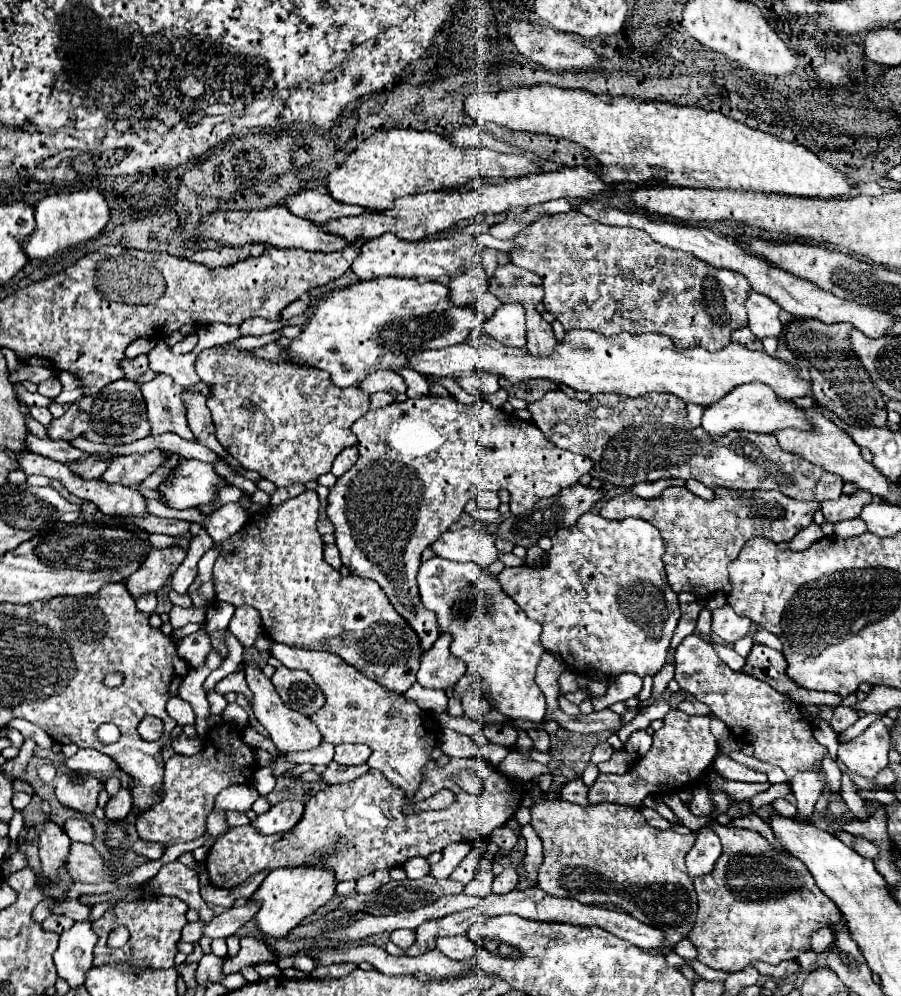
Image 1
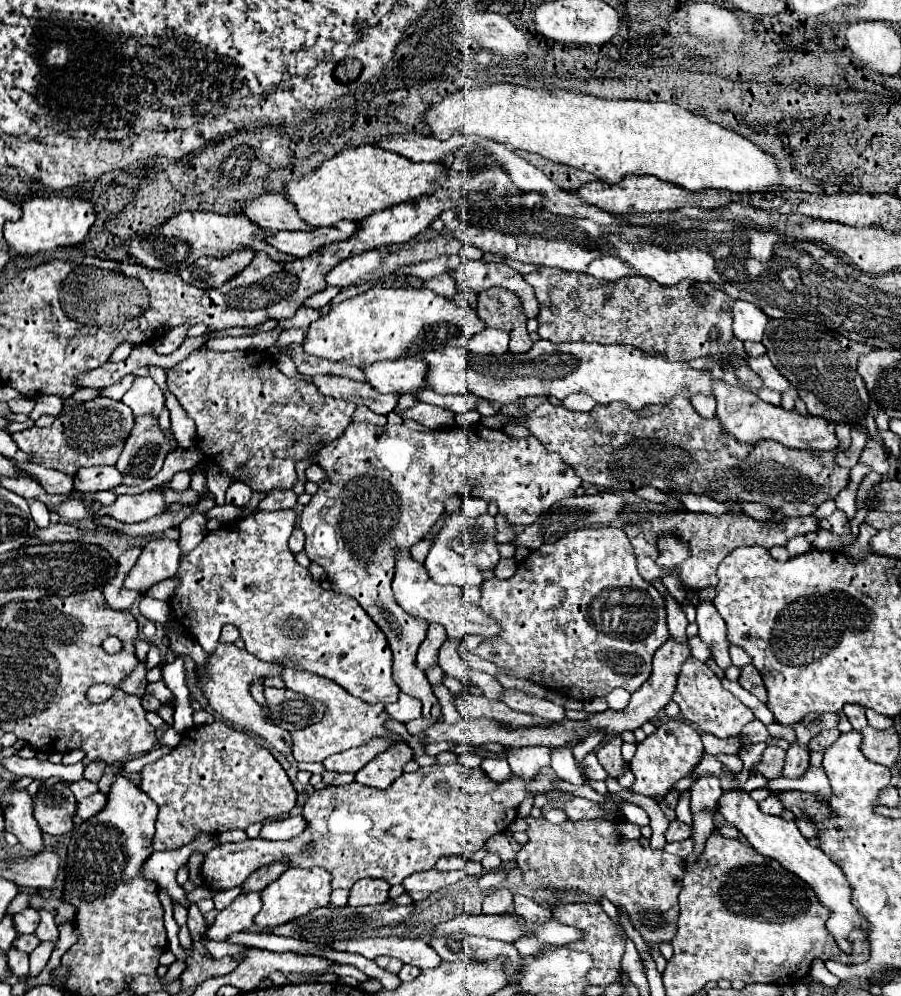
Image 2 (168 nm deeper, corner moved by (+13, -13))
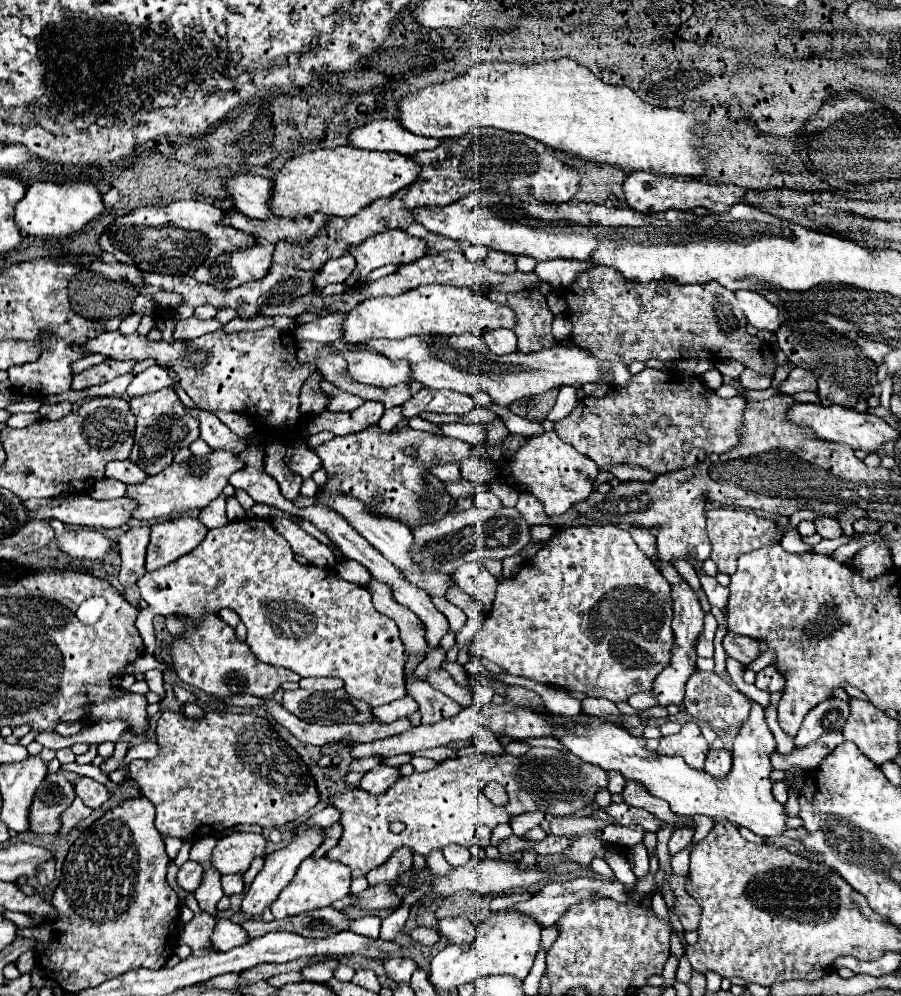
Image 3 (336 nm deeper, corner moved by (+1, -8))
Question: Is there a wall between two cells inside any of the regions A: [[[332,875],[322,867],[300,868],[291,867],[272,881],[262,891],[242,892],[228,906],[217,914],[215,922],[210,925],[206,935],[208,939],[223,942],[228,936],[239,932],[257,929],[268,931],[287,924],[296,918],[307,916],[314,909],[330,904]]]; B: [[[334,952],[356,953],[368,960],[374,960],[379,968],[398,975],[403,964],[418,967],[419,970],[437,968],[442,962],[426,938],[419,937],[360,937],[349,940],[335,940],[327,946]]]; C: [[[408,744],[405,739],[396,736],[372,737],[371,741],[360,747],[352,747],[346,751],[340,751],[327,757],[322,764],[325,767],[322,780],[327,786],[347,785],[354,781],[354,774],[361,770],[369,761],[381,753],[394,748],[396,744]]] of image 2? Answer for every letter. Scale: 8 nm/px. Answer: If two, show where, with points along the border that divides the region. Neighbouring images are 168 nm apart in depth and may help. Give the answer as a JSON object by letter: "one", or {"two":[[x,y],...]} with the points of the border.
{"A":{"two":[[262,892],[260,894],[262,904],[253,917],[255,928]]},"B":{"two":[[373,959],[377,956],[385,955],[392,956],[404,963]]},"C":{"two":[[326,770],[350,772],[353,774]]}}

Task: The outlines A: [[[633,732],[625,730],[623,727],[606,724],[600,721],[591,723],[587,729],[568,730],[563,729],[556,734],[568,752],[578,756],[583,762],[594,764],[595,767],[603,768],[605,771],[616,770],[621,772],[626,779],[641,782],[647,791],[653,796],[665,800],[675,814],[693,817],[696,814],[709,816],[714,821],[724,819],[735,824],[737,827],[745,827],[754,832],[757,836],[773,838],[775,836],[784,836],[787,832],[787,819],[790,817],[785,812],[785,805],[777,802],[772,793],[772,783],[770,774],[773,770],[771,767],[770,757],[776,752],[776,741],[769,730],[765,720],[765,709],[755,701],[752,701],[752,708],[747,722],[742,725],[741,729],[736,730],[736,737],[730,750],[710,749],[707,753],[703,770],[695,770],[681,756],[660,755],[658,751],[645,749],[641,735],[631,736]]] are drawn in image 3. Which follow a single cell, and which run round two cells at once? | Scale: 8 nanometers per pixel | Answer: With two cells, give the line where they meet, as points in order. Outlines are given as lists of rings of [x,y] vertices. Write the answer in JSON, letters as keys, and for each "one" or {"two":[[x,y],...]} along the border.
{"A":{"two":[[732,751],[730,770],[724,776],[715,778],[704,768]]}}

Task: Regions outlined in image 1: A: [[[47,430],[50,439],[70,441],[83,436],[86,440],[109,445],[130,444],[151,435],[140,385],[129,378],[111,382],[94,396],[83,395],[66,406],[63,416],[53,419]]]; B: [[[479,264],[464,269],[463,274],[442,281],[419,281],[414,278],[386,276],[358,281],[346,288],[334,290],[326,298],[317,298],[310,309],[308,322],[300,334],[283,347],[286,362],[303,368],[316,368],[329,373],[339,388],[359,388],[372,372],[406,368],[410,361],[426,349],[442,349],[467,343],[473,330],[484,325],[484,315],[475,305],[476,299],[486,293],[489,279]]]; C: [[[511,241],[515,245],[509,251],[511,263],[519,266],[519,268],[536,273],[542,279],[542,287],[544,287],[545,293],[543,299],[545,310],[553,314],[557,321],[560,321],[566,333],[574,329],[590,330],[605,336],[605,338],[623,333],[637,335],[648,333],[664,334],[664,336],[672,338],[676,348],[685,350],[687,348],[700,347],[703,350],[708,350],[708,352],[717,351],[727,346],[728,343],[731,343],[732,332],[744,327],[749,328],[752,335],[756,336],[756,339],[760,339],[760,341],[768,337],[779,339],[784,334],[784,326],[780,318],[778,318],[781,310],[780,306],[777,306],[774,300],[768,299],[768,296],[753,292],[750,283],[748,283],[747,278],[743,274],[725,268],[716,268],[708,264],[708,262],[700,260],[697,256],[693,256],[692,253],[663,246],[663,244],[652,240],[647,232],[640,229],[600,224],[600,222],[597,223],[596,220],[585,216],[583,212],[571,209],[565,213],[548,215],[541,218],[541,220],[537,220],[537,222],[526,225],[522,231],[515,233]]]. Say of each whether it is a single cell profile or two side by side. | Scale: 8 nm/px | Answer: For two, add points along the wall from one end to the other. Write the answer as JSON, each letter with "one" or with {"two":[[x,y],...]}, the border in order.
{"A":"one","B":{"two":[[446,282],[447,300],[450,304],[453,306],[474,305]]},"C":{"two":[[751,290],[744,303],[747,326]]}}

